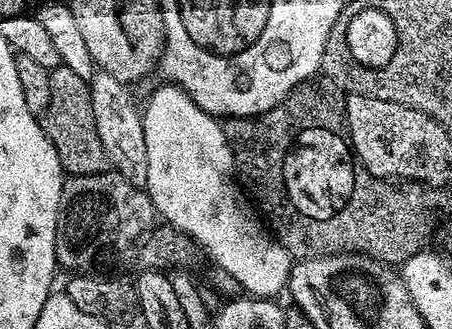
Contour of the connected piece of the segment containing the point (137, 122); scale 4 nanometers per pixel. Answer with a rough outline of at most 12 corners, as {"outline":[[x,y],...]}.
{"outline":[[95,71],[97,133],[113,169],[146,187],[147,146],[129,85]]}

